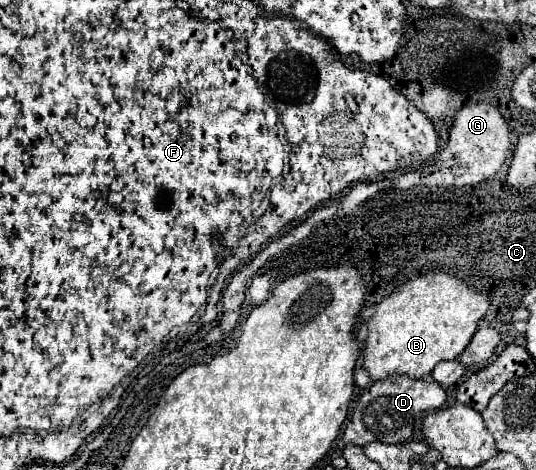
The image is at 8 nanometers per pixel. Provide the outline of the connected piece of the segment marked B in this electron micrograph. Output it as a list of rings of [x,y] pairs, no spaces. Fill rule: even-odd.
[[[445,272],[417,276],[395,288],[377,304],[375,314],[367,324],[369,332],[363,366],[373,380],[383,380],[393,374],[425,378],[435,364],[455,360],[467,348],[487,308],[489,298],[457,276]]]

